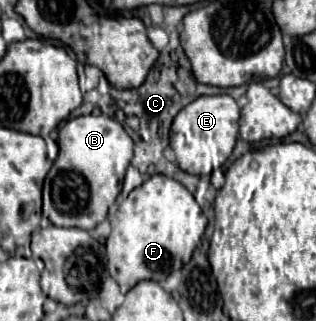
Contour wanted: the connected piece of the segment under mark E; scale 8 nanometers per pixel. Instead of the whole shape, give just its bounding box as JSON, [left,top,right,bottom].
[170,95,240,177]

